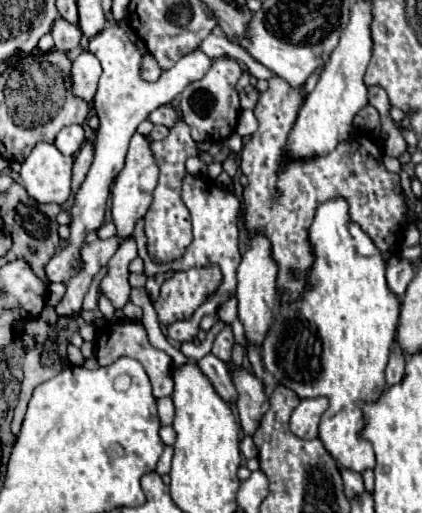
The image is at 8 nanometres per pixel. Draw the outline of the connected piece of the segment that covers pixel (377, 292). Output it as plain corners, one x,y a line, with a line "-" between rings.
334,198
318,206
310,226
310,242
314,244
316,254
314,268
310,270
310,288
298,302
276,306
276,320
262,344
262,360
266,370
272,372
280,384
294,390
300,398
326,396
330,400
330,408
322,414
318,426
318,438
340,468
362,474
364,470
374,468
376,460
370,444
366,440
358,440
358,428
362,428
362,410
358,400
384,390
384,368
398,326
400,300
386,286
386,262
378,248
370,236
350,220
346,200

